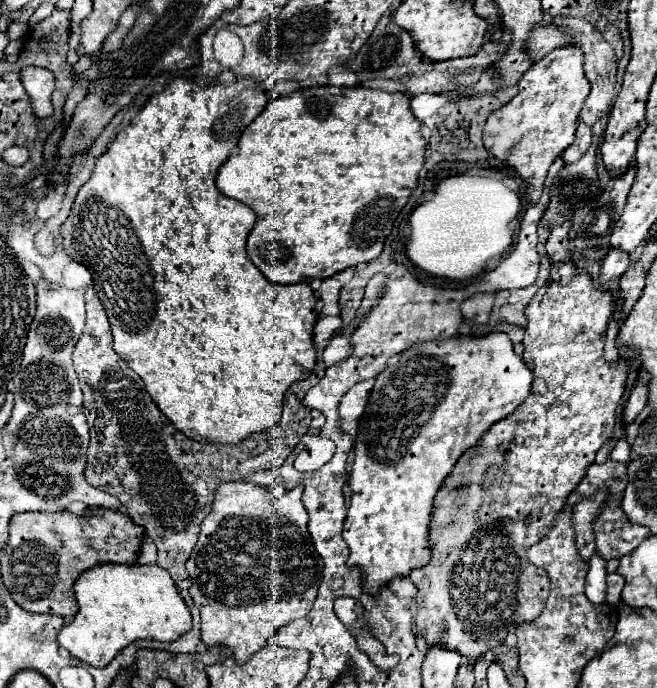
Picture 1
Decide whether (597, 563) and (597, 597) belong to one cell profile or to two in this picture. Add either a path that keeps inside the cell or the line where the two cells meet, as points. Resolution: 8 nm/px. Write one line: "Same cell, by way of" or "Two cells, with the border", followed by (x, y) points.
Same cell, by way of (596, 580)

